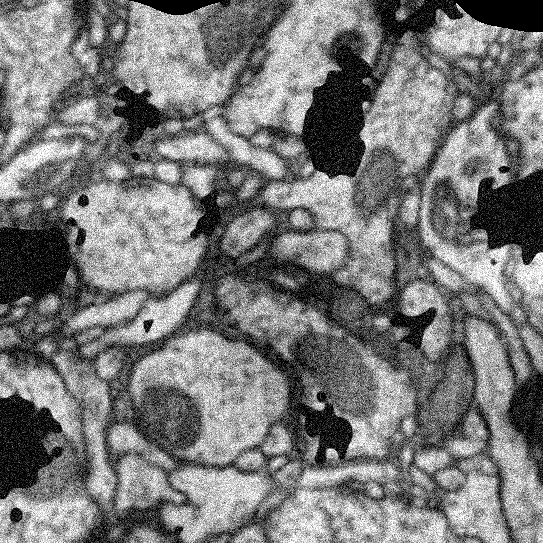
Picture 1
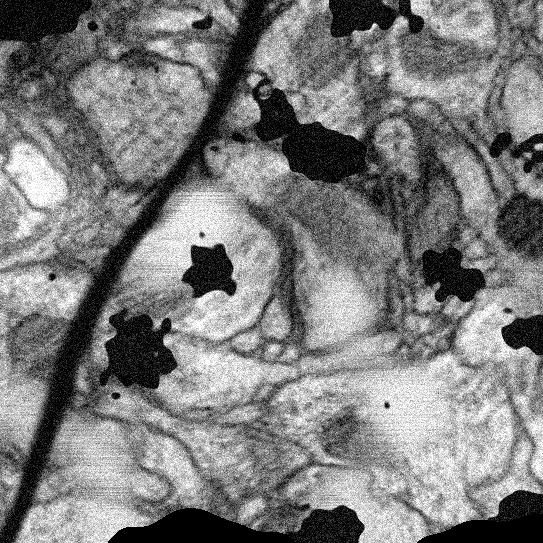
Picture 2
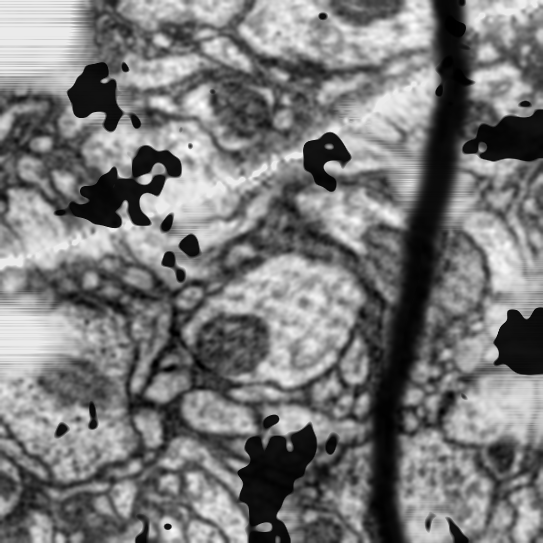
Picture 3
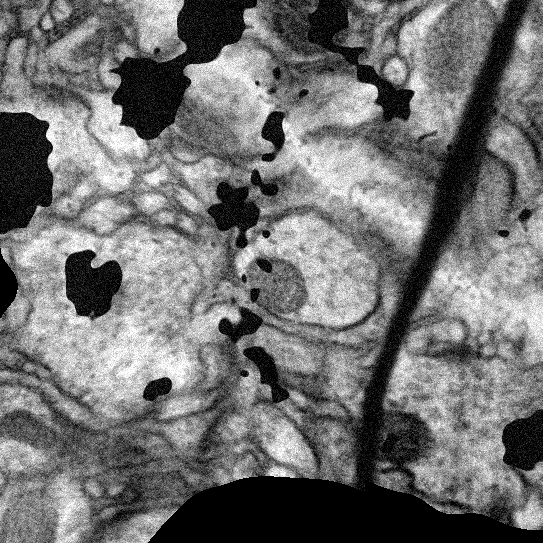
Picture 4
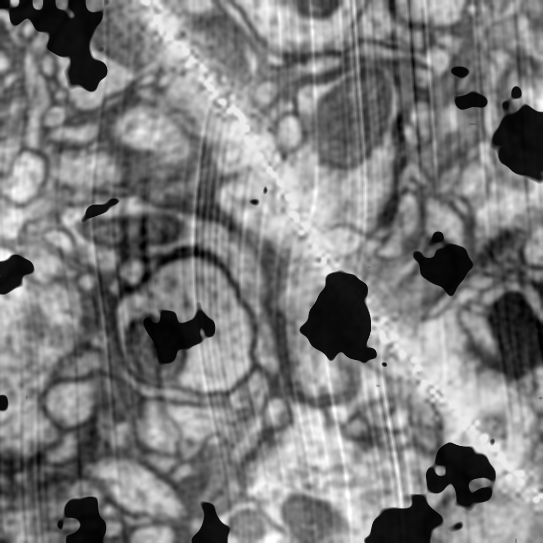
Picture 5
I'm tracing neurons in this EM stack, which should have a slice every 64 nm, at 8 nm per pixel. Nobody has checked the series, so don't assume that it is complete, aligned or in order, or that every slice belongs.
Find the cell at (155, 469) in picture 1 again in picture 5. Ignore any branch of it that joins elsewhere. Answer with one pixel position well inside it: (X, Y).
(197, 422)

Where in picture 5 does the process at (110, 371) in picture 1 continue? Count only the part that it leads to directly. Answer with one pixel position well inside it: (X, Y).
(133, 270)

